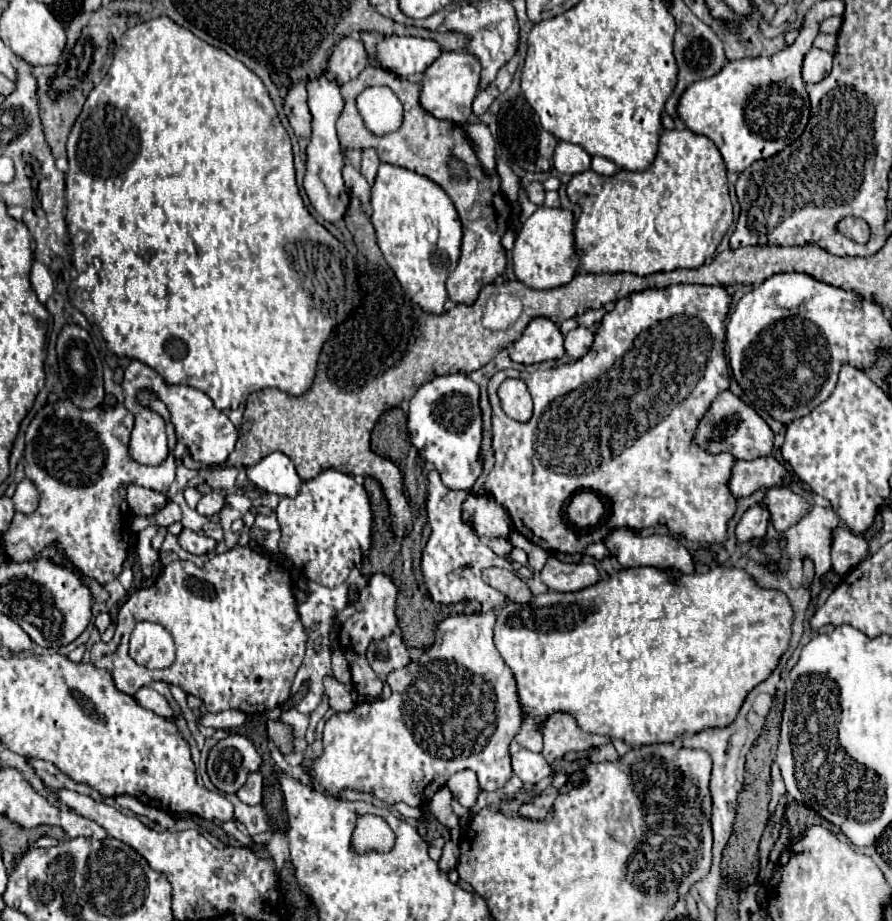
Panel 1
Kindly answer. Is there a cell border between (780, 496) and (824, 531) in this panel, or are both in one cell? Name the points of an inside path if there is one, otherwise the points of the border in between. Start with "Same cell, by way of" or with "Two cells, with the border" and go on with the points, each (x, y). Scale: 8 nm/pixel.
Two cells, with the border (783, 533), (783, 531), (789, 530), (794, 524), (797, 524), (813, 509), (812, 504), (804, 496), (793, 492), (787, 484)

